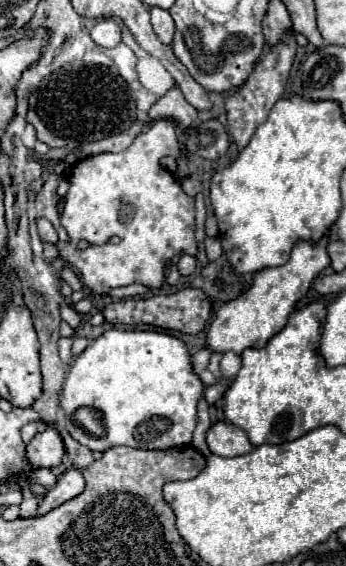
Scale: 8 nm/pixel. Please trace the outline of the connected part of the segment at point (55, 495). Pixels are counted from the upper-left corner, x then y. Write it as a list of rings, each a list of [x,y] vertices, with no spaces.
[[[70,467],[68,471],[64,471],[64,473],[58,477],[58,483],[46,493],[46,497],[44,497],[42,503],[40,503],[38,515],[46,515],[50,509],[62,505],[62,503],[68,501],[68,499],[74,499],[74,497],[80,495],[82,491],[84,491],[82,471]]]

